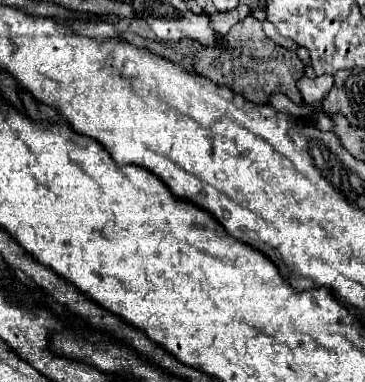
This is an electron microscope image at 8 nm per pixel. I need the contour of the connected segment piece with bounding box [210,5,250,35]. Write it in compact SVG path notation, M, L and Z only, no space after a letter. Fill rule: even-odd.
M238 5L236 9L226 11L226 13L214 13L210 15L210 19L214 25L214 31L220 33L220 35L226 35L234 23L242 21L248 15L250 15L250 7L248 5Z

